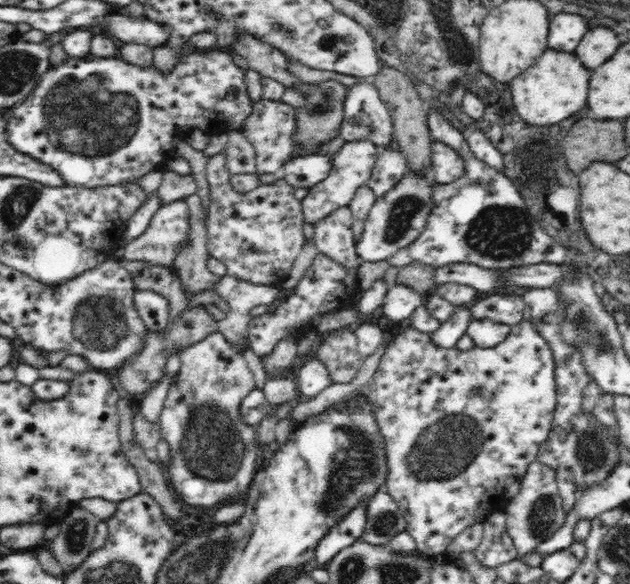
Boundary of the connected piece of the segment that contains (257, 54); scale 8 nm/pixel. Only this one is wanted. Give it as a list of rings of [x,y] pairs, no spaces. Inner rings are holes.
[[[243,35],[236,43],[227,47],[231,48],[235,54],[247,59],[249,70],[259,73],[262,77],[267,77],[283,84],[285,88],[295,89],[298,78],[288,73],[281,67],[276,67],[271,61],[272,46],[265,44],[262,40],[251,35]]]

